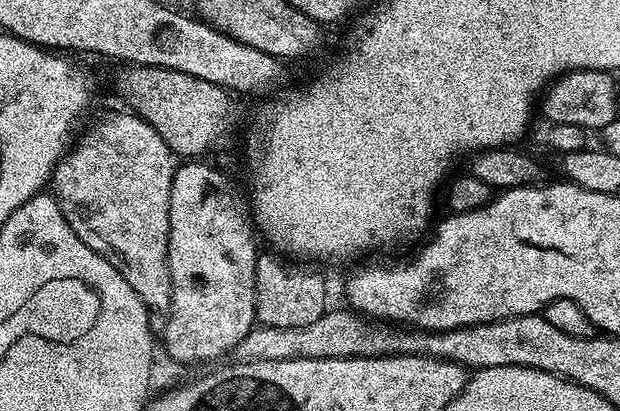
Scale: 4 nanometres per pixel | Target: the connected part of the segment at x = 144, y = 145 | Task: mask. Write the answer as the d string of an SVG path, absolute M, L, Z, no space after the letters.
M133 113L110 115L102 119L86 136L82 143L75 142L54 167L52 194L58 200L64 213L64 221L96 253L100 253L114 265L128 285L140 297L140 301L150 312L150 330L165 332L166 316L170 314L172 301L172 281L168 257L168 233L170 232L170 197L172 177L176 170L176 156L168 149L164 137L148 121Z

